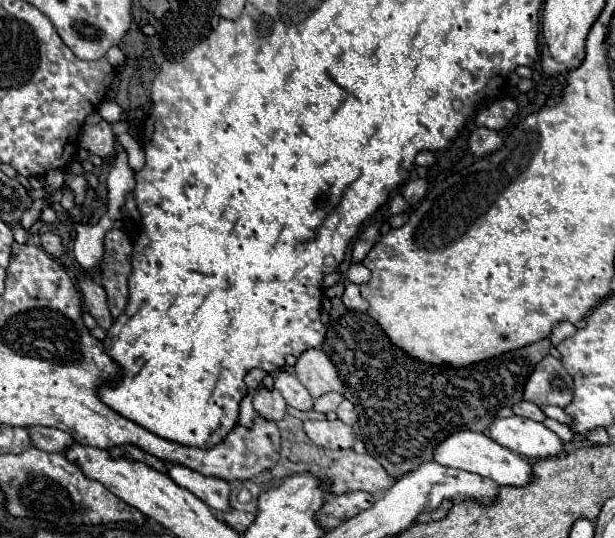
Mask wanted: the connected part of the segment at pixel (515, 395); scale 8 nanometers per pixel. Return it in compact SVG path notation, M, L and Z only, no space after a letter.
M338 297L332 299L332 311L326 329L326 341L322 349L338 369L338 375L344 383L344 397L356 405L360 417L360 439L364 441L368 453L374 453L376 461L382 463L388 475L396 479L400 479L400 475L406 475L408 471L414 471L420 463L432 461L436 445L454 431L486 431L494 421L494 411L520 403L524 397L524 385L532 375L536 363L540 363L550 351L550 339L542 339L522 349L472 363L468 367L456 369L452 365L428 365L412 359L400 347L396 347L368 313L346 309Z

